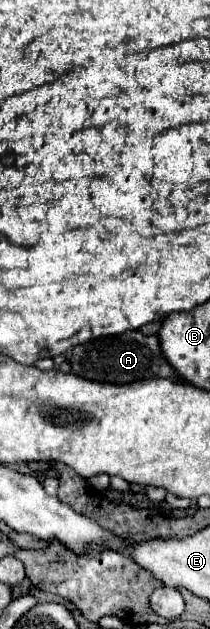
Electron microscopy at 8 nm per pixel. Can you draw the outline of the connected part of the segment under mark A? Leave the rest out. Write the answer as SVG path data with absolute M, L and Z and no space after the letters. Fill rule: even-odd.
M127 331L115 337L99 337L99 339L87 341L83 345L77 345L71 351L71 355L67 355L67 359L71 363L71 373L81 375L89 381L115 383L115 385L125 385L141 379L159 379L159 377L181 381L177 371L165 359L159 345L159 337L143 335L141 331Z

